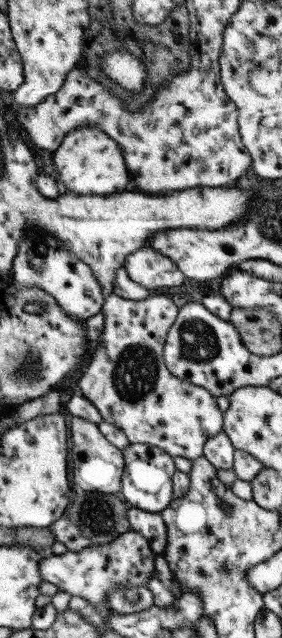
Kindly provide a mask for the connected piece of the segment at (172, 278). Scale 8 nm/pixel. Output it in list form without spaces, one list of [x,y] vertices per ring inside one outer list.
[[[145,245],[128,255],[122,269],[126,270],[129,279],[149,291],[188,283],[171,259]]]

